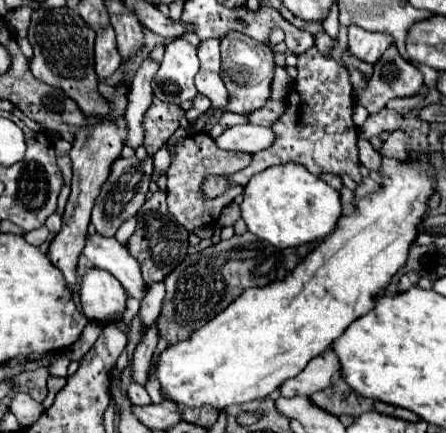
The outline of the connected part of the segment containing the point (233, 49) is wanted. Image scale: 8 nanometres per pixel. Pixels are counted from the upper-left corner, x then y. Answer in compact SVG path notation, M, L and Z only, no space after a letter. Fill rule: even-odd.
M229 31L221 39L220 49L221 75L223 75L223 83L229 91L229 107L225 111L247 115L247 113L261 109L271 97L271 81L273 81L273 69L275 69L273 51L269 49L269 45L253 41L251 37L247 37L243 33ZM241 41L245 41L247 49L247 59L243 59L243 65L241 65Z

